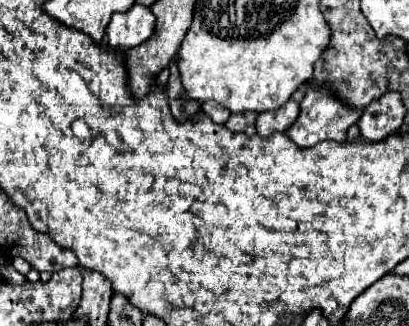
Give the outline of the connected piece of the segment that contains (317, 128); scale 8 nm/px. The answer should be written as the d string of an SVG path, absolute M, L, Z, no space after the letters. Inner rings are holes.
M314 87L314 89L306 91L306 97L300 103L300 115L294 121L294 125L286 131L286 135L298 147L312 147L312 145L316 145L318 141L324 141L324 139L346 141L346 129L360 119L360 113L362 111L352 111L344 103L334 99L334 95L330 91L326 91L322 87Z

